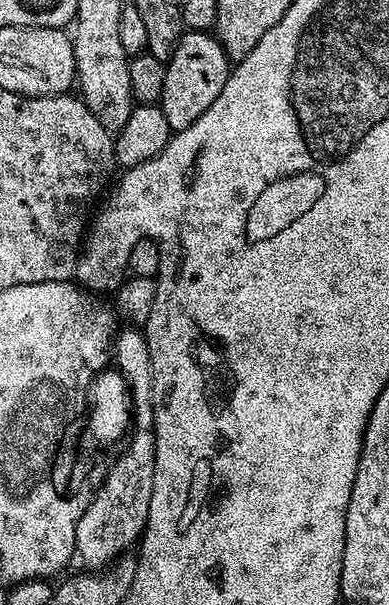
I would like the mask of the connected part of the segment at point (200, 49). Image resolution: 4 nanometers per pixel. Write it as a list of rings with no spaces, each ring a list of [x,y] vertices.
[[[185,30],[184,36],[178,41],[172,56],[168,58],[166,64],[166,85],[162,85],[162,97],[159,107],[162,113],[166,113],[166,121],[172,126],[173,132],[186,129],[214,105],[214,97],[222,93],[222,85],[226,85],[230,70],[230,60],[228,54],[222,49],[222,45],[217,41],[215,34],[206,31]]]

